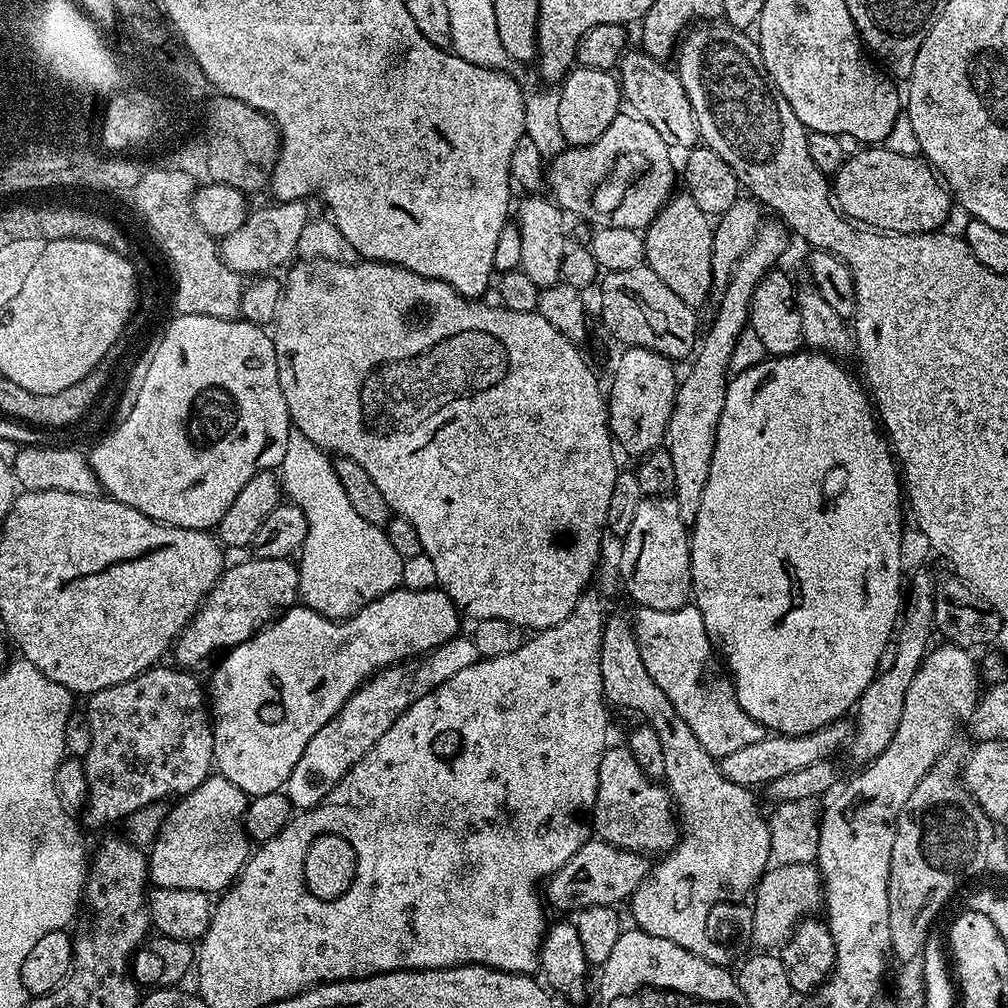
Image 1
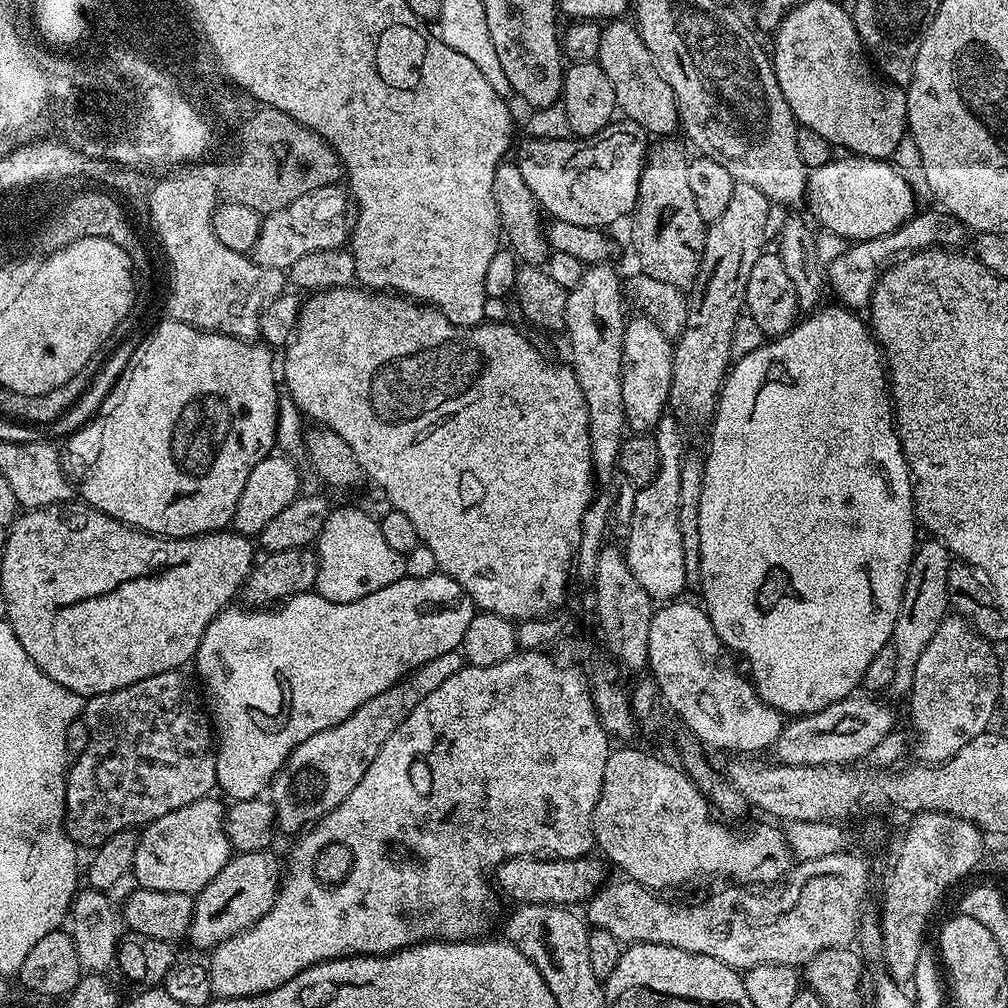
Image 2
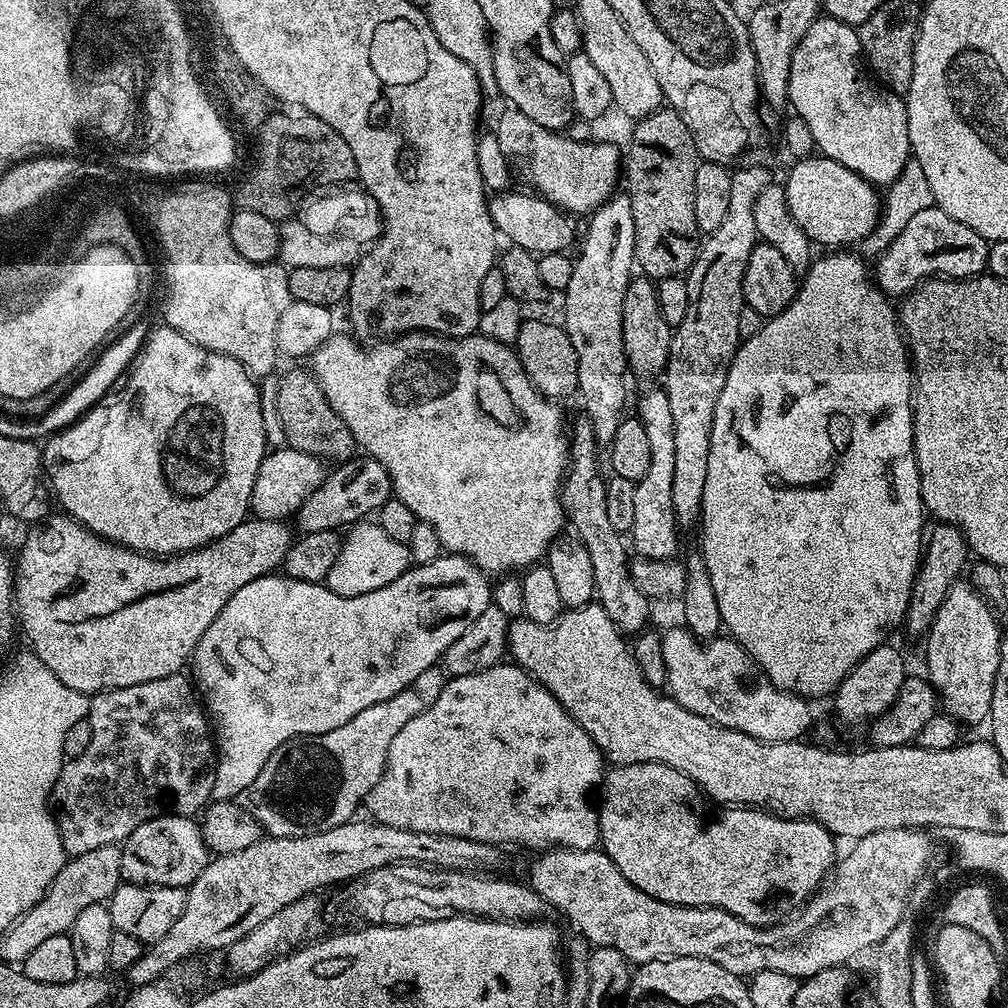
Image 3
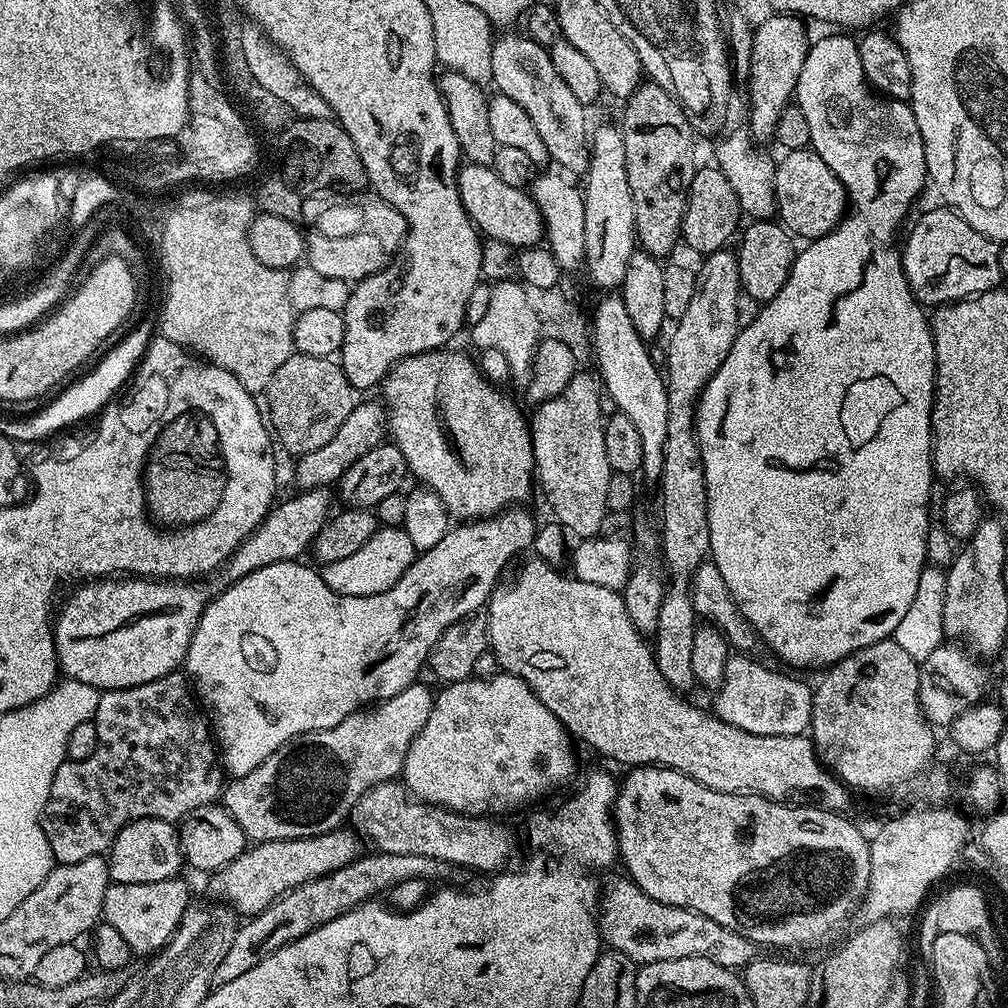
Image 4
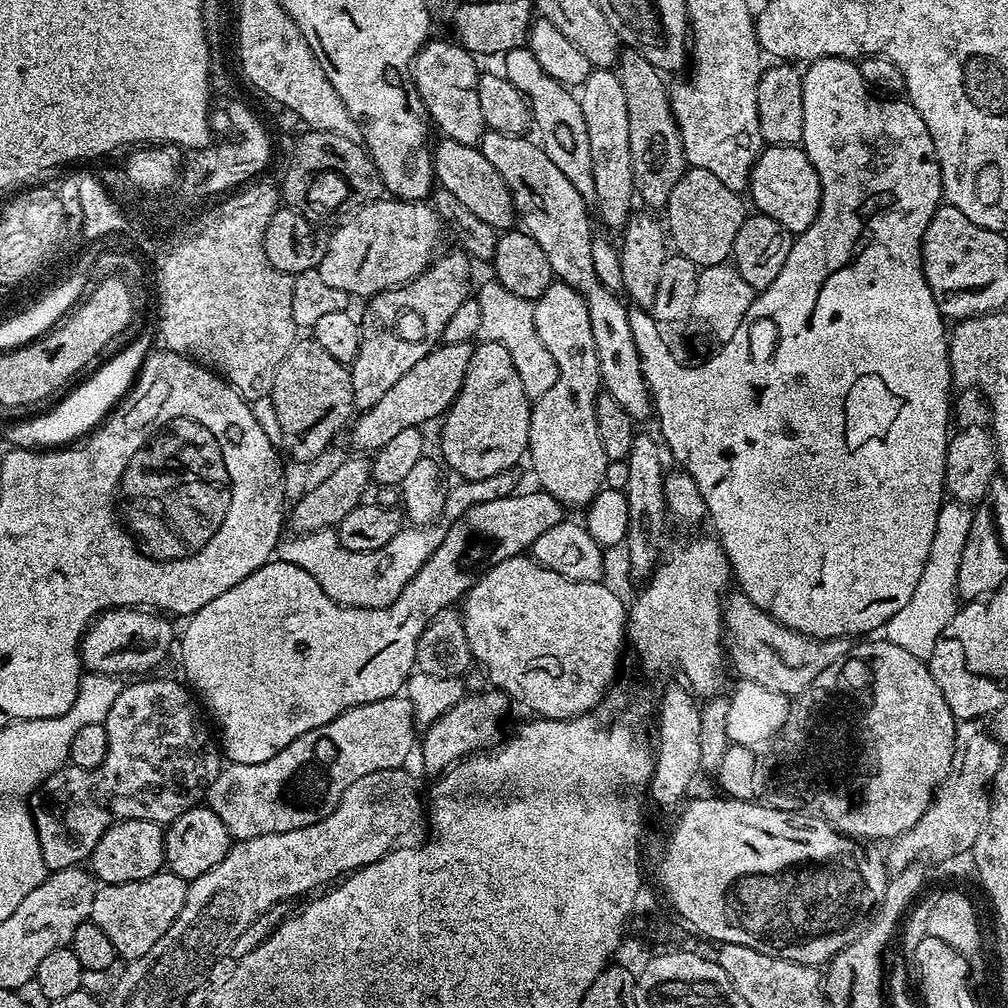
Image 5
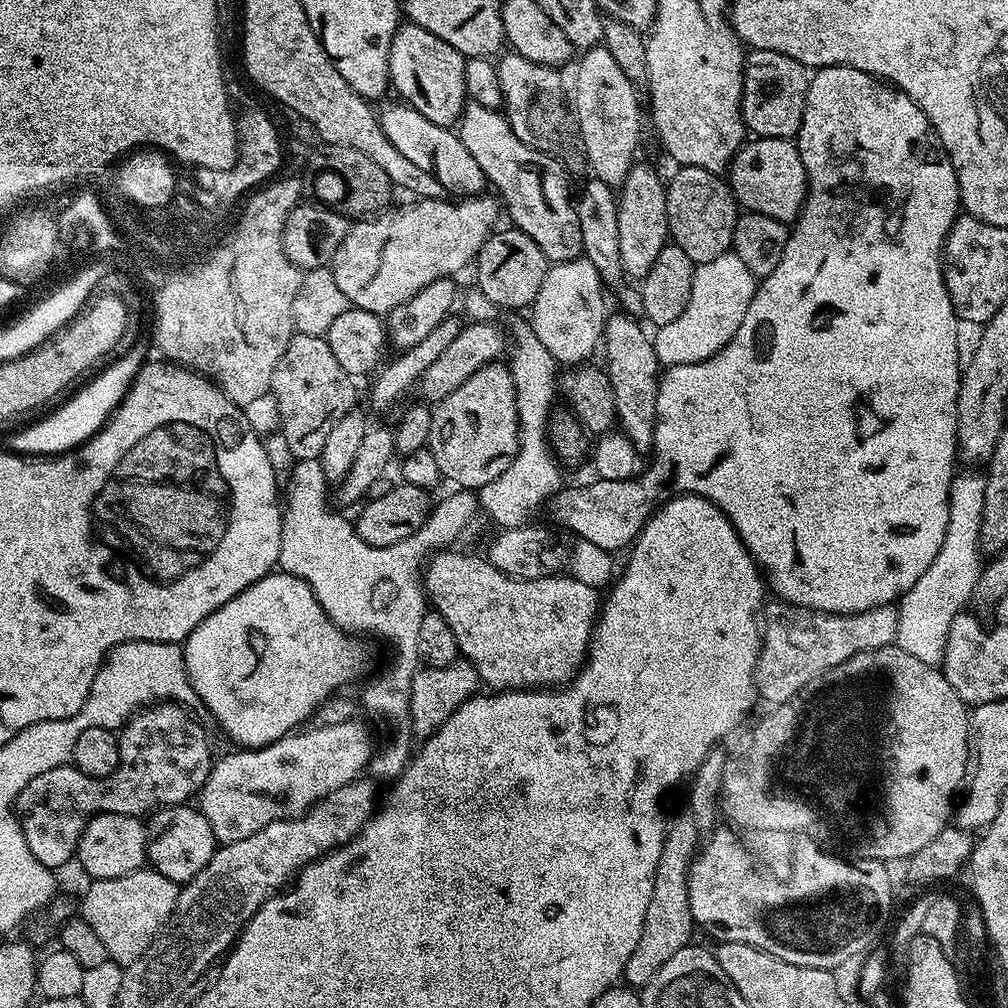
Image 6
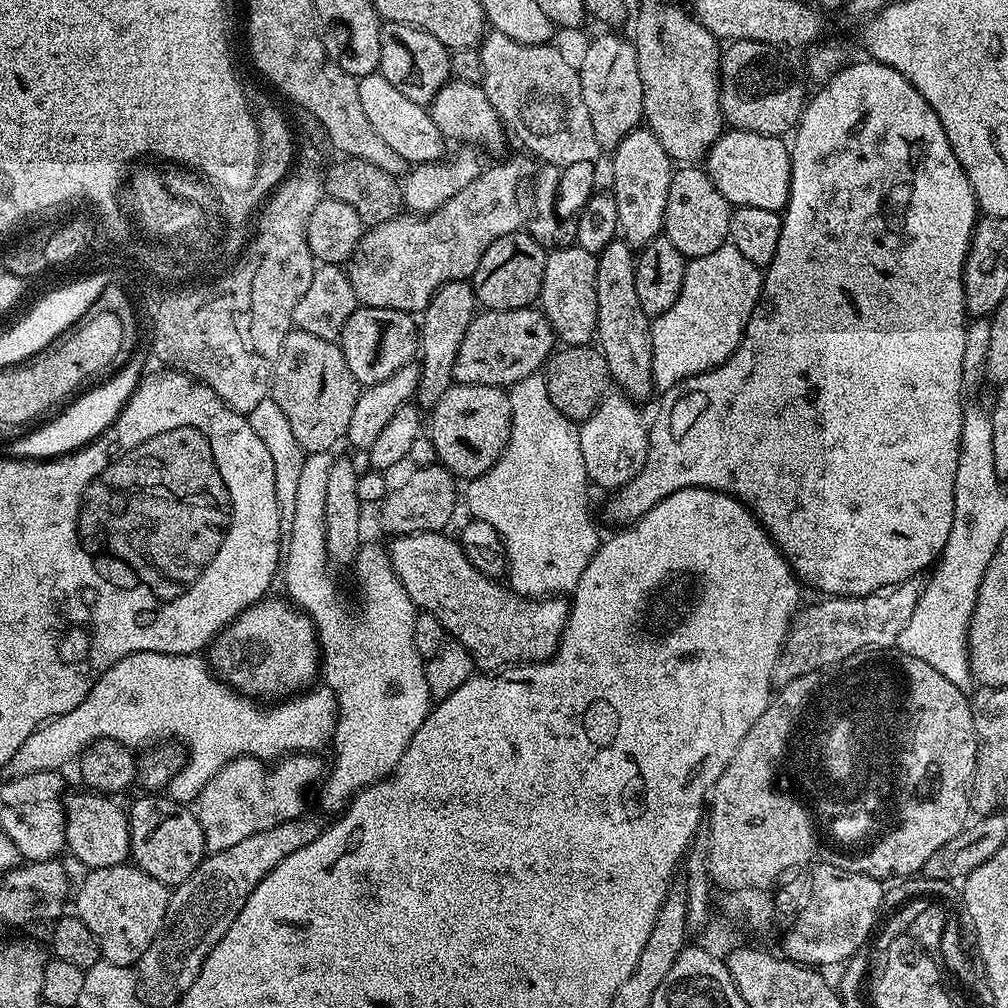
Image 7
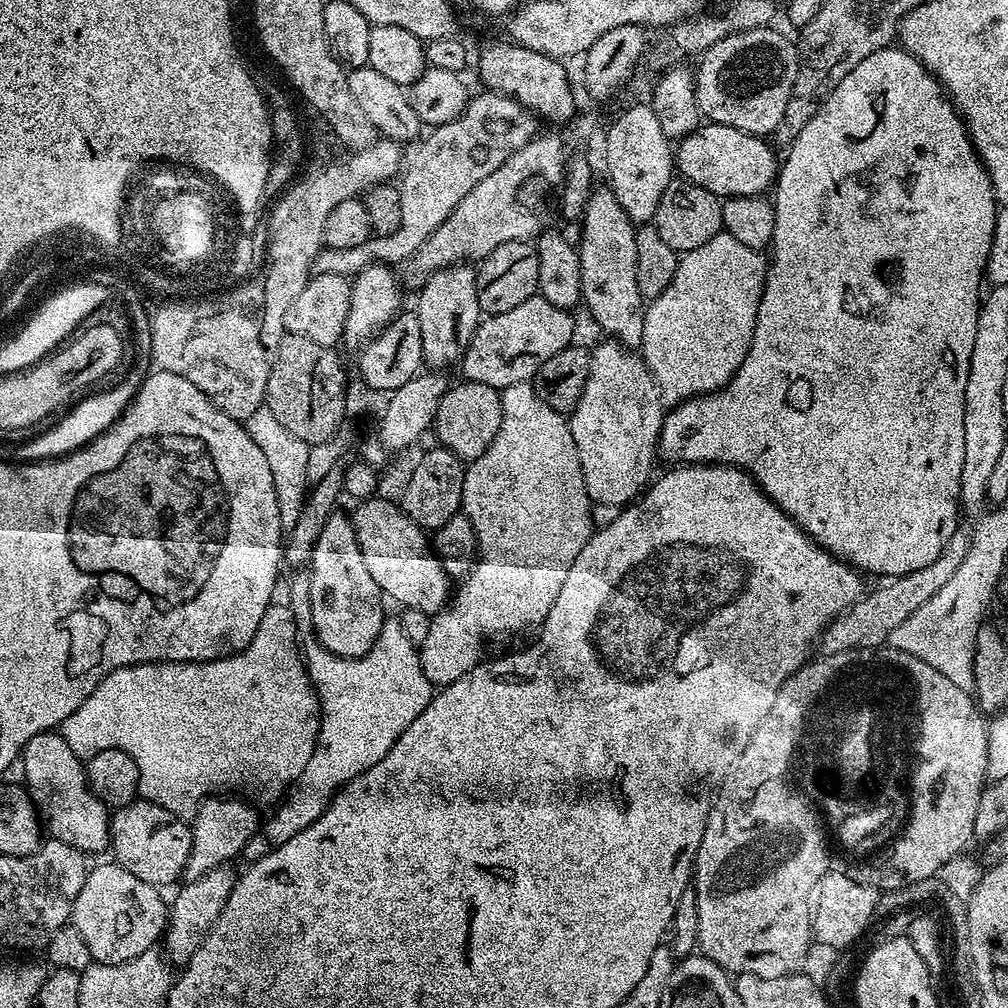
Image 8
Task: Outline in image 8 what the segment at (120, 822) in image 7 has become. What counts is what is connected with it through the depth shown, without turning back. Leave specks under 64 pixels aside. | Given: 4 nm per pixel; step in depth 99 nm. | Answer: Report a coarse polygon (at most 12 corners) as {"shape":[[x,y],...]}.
{"shape":[[55,731],[30,738],[23,783],[47,835],[105,851],[110,808]]}

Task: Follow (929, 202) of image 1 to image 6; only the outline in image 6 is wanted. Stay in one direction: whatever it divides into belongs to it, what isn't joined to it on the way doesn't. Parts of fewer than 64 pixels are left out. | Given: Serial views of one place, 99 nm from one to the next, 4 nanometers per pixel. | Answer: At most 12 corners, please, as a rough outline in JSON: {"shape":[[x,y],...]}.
{"shape":[[761,136],[726,179],[741,209],[787,225],[808,175],[792,140]]}

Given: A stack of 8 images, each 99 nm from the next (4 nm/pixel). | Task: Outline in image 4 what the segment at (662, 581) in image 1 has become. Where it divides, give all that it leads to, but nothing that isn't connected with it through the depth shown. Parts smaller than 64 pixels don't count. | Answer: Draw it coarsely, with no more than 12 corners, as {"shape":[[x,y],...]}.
{"shape":[[624,299],[590,312],[603,391],[642,438],[640,472],[662,474],[668,389]]}

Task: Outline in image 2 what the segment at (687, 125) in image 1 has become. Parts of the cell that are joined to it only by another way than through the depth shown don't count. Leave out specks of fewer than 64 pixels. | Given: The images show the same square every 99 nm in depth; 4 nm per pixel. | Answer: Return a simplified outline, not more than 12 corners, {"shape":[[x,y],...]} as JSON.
{"shape":[[631,19],[601,27],[616,107],[656,138],[680,128],[674,90]]}

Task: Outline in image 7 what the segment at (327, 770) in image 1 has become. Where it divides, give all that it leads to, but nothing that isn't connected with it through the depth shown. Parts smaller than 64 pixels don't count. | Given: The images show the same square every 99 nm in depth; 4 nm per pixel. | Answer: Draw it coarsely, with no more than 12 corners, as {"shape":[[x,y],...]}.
{"shape":[[240,756],[194,801],[205,849],[305,815],[325,761]]}

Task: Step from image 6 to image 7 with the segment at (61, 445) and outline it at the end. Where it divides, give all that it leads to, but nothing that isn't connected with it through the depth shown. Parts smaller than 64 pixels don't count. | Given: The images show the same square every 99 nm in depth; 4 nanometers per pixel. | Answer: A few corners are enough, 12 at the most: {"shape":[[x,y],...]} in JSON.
{"shape":[[144,349],[9,455],[69,455],[111,427],[143,379]]}

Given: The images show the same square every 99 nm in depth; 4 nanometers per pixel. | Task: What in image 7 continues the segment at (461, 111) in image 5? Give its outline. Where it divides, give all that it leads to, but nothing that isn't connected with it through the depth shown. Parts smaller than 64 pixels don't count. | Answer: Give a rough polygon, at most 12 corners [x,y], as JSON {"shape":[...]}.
{"shape":[[380,25],[379,75],[428,106],[452,76],[434,34]]}

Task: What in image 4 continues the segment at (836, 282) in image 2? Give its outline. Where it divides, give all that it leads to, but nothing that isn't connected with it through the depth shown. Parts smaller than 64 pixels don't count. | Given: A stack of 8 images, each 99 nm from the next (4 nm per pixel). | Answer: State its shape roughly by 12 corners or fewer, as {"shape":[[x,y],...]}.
{"shape":[[947,206],[903,237],[922,306],[1002,284],[1000,244]]}

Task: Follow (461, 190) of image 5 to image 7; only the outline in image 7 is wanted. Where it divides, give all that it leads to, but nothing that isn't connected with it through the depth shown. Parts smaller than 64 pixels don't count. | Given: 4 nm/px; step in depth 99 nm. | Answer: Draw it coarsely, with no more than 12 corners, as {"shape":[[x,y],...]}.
{"shape":[[379,74],[358,99],[378,138],[409,165],[438,161],[446,139],[429,109]]}

